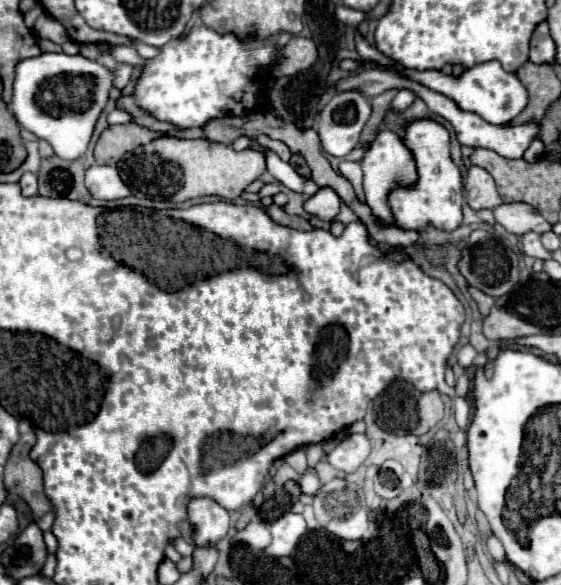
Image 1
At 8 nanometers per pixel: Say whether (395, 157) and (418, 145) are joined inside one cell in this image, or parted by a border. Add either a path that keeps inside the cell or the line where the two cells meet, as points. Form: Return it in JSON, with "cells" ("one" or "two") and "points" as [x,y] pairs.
{"cells":"two","points":[[395,225],[392,211],[388,206],[388,194],[392,188],[397,188],[399,185],[408,185],[417,180],[414,157],[402,142],[402,139]]}

